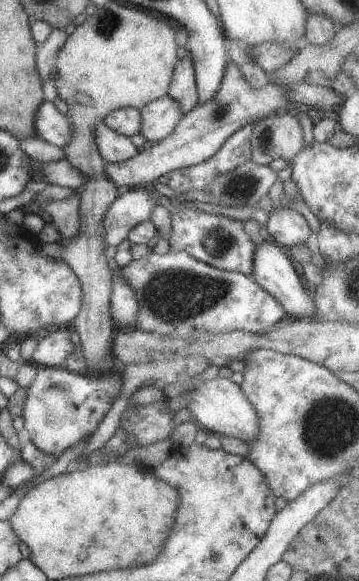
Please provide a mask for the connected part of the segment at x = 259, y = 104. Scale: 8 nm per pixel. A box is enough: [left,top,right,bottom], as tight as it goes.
[102,60,290,188]

